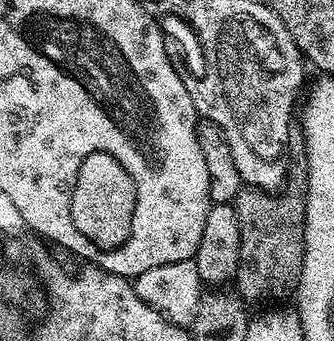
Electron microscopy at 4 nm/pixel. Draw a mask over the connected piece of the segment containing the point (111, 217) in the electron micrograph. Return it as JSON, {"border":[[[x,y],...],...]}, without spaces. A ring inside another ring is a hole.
{"border":[[[91,156],[83,168],[77,168],[69,196],[69,218],[81,236],[87,236],[107,254],[115,254],[129,244],[137,218],[139,194],[133,192],[129,178],[111,158]]]}

